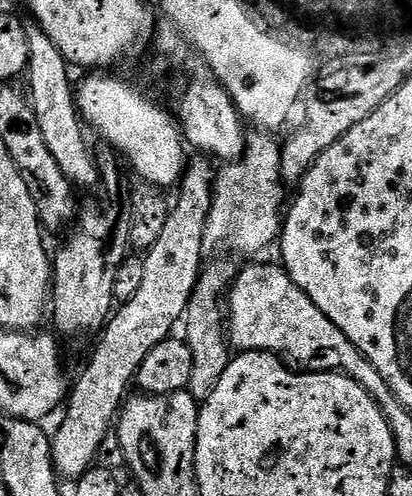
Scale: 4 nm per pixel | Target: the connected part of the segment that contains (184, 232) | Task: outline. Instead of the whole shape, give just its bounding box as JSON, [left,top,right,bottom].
[50,157,216,479]

